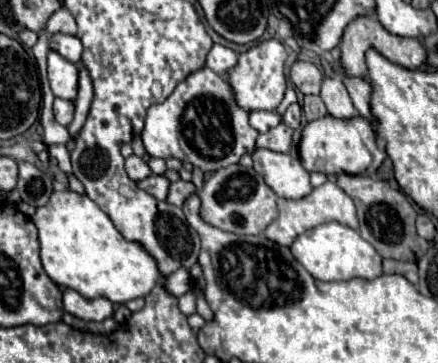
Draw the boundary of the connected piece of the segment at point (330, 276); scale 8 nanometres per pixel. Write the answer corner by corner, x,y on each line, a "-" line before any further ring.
339,222
321,224
313,230
307,230
299,234
293,244
289,246
291,254
303,268
315,278
325,282
339,282
339,280
351,280
351,278
365,278
373,280
383,274
381,270
381,256
369,242
365,242
357,230
343,226

